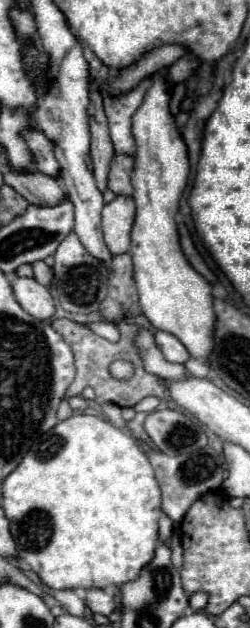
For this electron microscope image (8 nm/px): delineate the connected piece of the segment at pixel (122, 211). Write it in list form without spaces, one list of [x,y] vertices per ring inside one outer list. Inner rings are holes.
[[[118,195],[114,201],[102,209],[102,231],[106,247],[112,255],[128,253],[130,249],[130,229],[134,223],[136,205],[132,197]]]

